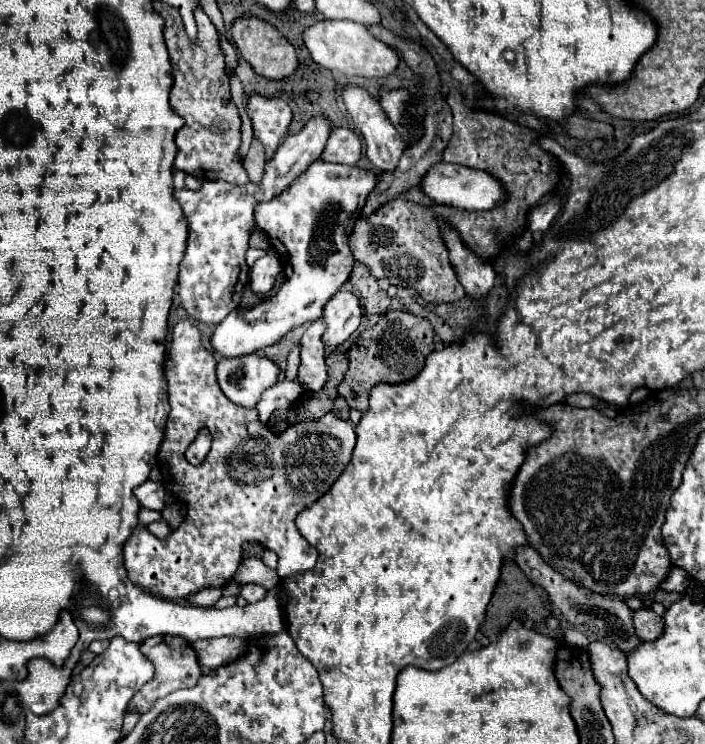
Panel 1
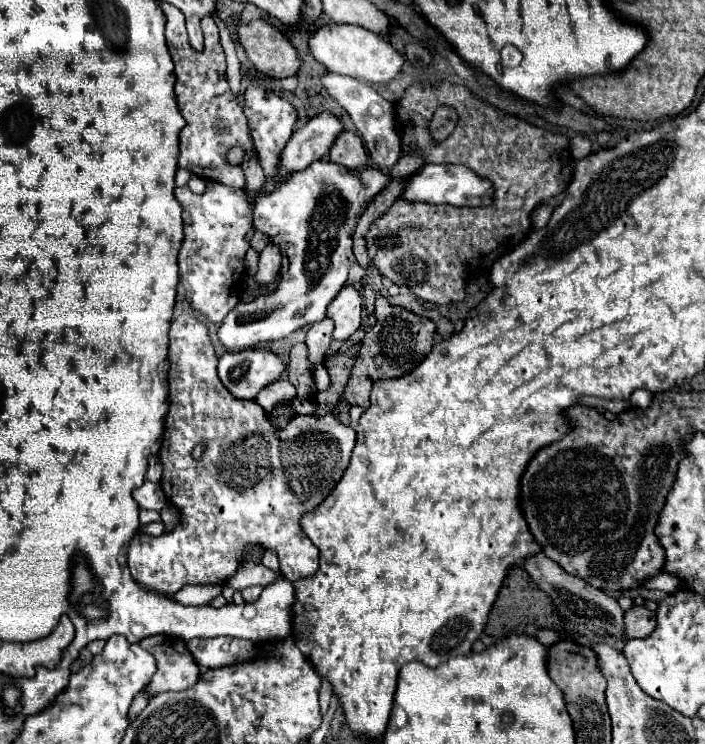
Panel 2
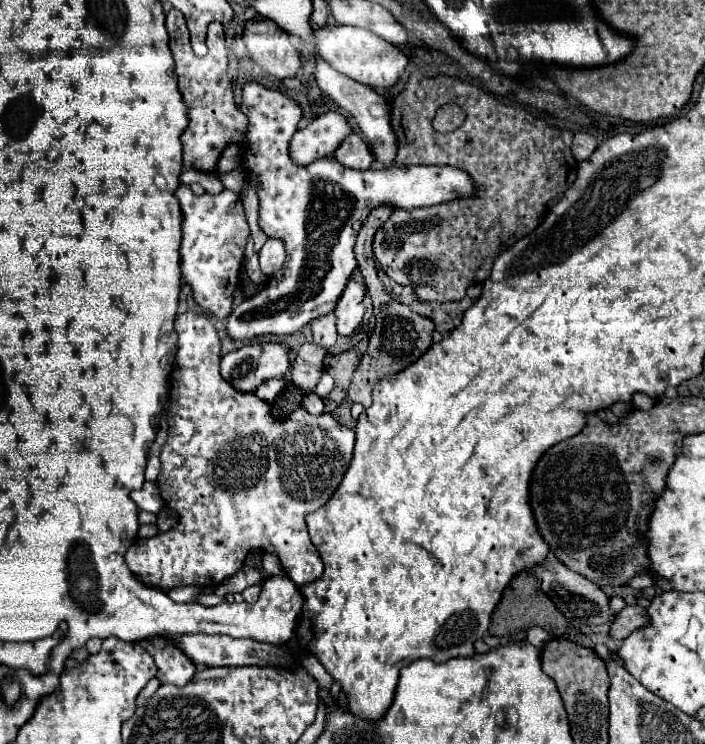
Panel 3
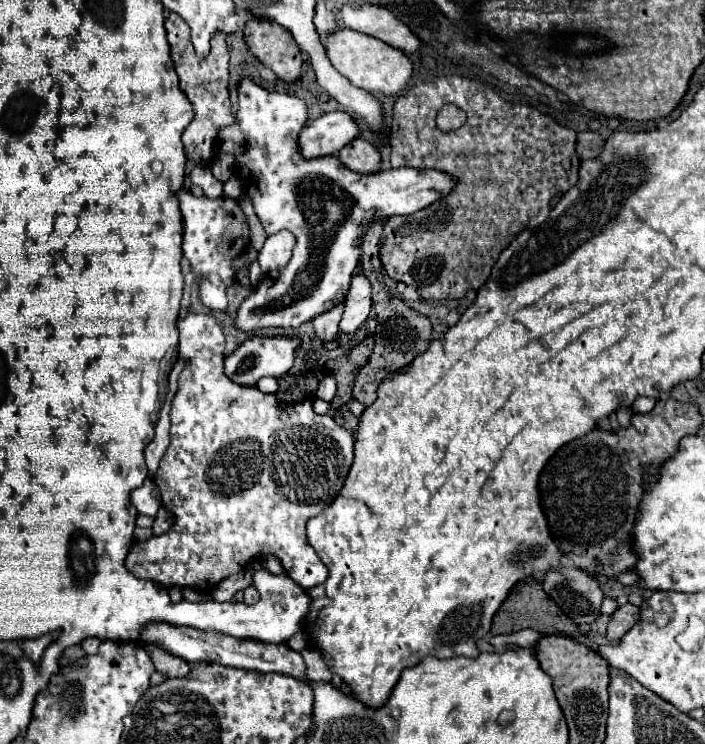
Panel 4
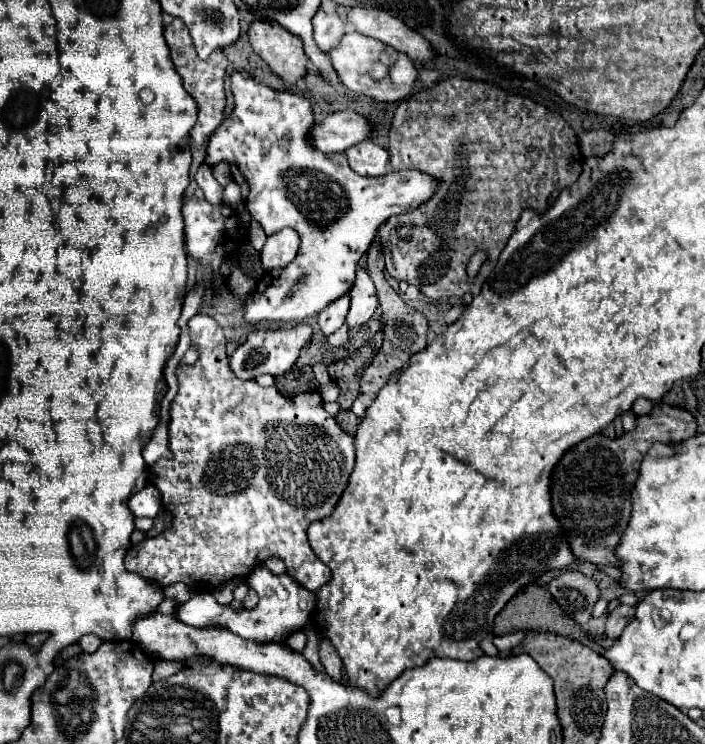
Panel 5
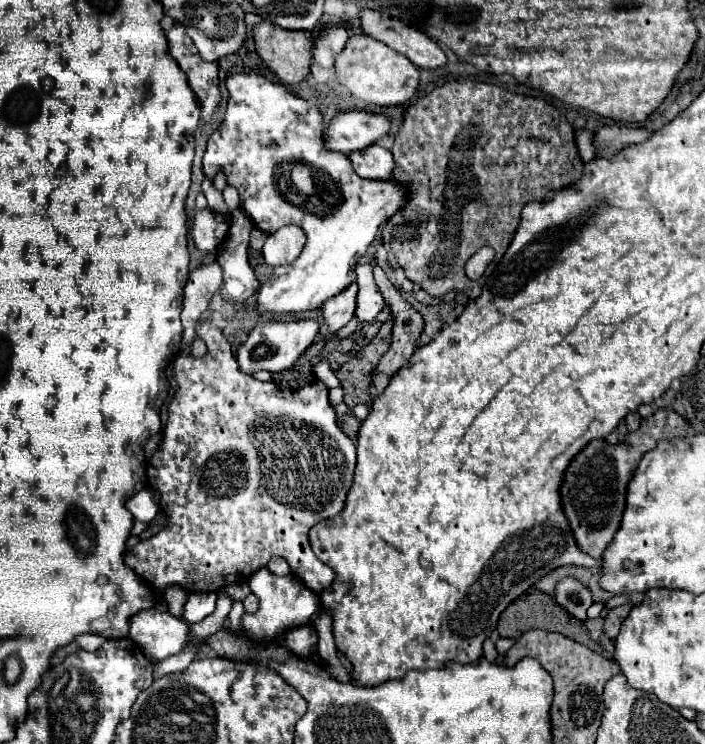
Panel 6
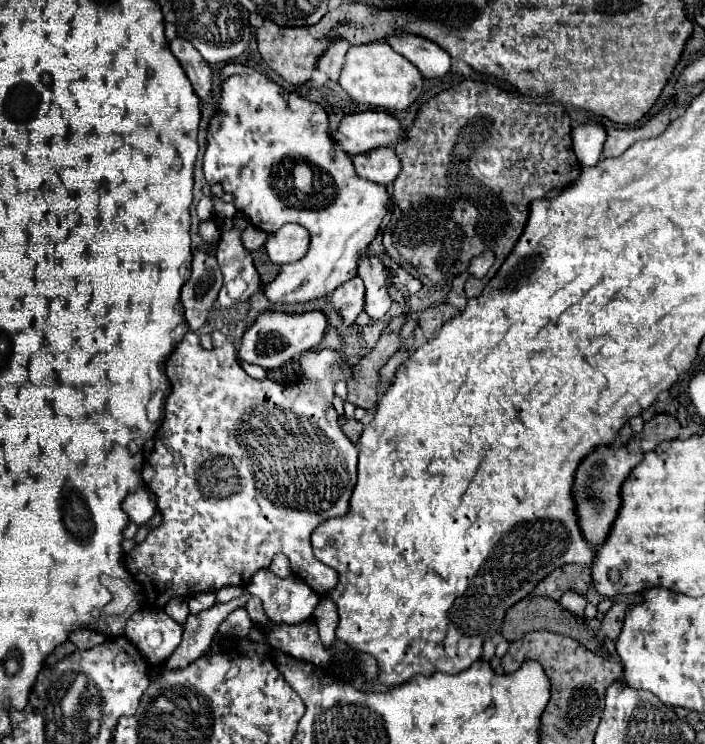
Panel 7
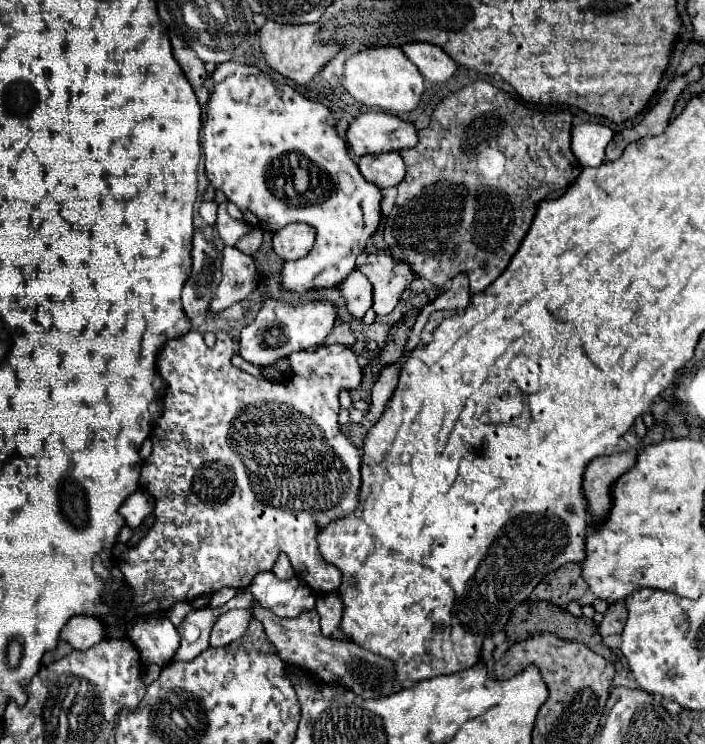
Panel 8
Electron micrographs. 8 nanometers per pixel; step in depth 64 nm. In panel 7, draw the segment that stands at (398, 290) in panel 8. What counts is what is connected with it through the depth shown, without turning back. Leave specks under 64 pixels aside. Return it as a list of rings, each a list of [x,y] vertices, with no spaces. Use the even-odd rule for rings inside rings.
[[[378,258],[362,260],[358,264],[358,276],[364,280],[364,288],[366,288],[364,312],[370,316],[370,320],[380,320],[392,304],[386,292],[386,284],[390,276],[386,274],[382,260]]]

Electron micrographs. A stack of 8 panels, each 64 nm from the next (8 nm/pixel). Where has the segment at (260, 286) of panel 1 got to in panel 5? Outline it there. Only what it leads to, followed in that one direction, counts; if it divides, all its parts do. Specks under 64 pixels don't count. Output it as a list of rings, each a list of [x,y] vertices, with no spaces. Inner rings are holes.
[[[284,228],[272,236],[268,236],[262,252],[260,252],[260,262],[264,270],[278,270],[288,266],[300,246],[298,232],[292,228]]]

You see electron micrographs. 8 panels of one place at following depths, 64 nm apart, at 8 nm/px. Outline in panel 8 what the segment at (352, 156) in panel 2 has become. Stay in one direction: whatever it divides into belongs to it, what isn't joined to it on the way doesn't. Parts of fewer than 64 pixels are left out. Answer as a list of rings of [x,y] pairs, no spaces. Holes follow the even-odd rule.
[[[398,152],[366,154],[358,160],[358,170],[368,182],[376,184],[378,188],[396,186],[406,174],[404,160]]]

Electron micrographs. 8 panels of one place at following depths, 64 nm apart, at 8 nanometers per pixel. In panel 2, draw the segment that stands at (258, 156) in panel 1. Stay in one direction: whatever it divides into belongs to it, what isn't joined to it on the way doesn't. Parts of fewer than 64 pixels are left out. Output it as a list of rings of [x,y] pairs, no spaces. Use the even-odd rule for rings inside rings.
[[[250,150],[250,152],[246,154],[246,160],[244,160],[240,166],[242,166],[244,174],[246,174],[246,190],[248,190],[250,194],[254,194],[254,192],[264,184],[264,180],[266,180],[256,152]]]

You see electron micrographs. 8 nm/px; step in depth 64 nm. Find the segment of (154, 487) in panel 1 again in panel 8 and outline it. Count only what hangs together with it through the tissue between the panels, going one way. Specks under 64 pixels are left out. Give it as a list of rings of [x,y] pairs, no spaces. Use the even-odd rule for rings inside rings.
[[[142,488],[136,490],[134,494],[130,494],[124,500],[124,504],[120,506],[120,514],[124,516],[124,520],[130,528],[140,526],[142,520],[152,514],[152,510],[154,510],[154,498],[150,496],[150,492],[146,492]]]

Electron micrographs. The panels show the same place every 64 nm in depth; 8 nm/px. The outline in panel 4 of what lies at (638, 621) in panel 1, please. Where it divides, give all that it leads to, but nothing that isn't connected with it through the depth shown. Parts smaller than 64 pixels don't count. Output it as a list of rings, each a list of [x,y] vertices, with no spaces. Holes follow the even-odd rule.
[[[624,604],[620,606],[614,614],[612,614],[612,620],[608,624],[608,632],[606,632],[606,638],[610,642],[616,642],[620,640],[636,622],[638,622],[638,616],[640,616],[640,608],[634,606],[634,604]]]

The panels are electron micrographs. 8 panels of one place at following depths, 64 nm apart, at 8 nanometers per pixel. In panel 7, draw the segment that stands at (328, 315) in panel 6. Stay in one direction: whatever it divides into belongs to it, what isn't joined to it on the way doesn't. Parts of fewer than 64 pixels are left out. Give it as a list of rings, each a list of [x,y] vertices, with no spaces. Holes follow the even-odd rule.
[[[356,276],[350,282],[342,284],[338,290],[332,292],[328,302],[330,302],[332,310],[340,316],[342,326],[350,326],[356,320],[356,316],[362,312],[362,304],[364,304],[362,280]]]

